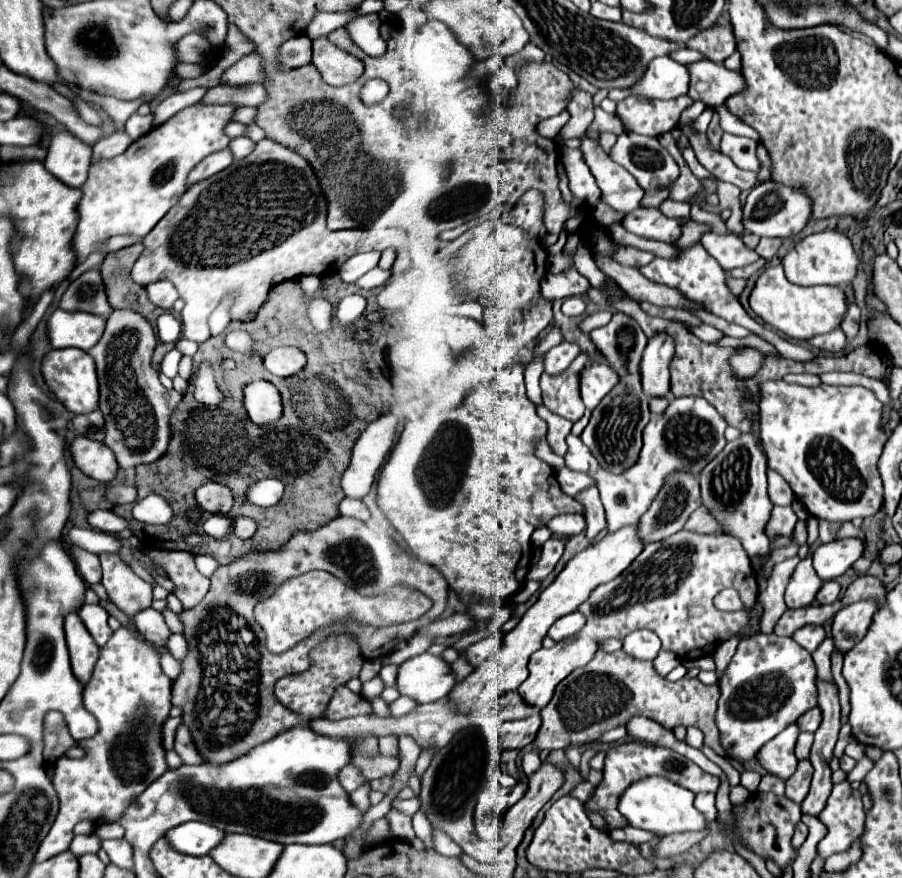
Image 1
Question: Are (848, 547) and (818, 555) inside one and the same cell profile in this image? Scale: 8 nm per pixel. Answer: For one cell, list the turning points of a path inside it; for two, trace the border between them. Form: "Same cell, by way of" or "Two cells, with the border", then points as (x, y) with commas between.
Same cell, by way of (834, 553)

